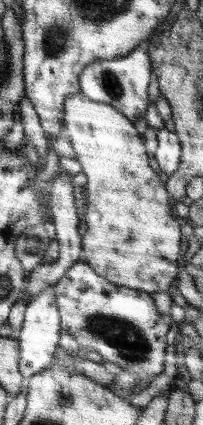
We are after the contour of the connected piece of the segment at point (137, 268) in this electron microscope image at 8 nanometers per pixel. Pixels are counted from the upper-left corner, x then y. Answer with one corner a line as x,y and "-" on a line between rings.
76,93
68,96
64,101
64,110
62,115
62,122
64,123
63,130
65,134
70,138
70,142
73,146
74,152
76,152
75,159
81,164
81,171
86,174
88,178
88,185
86,186
86,192
88,192
88,204
86,210
86,224
88,231
84,236
81,236
82,244
82,260
88,263
100,276
103,276
108,282
119,284
120,286
126,286
128,288
134,288
142,292
152,294
155,292
167,291
172,287
175,279
178,275
178,257
180,256
180,244
182,232
180,224
176,221
175,210
170,209
170,205
174,205
171,197
169,196
166,186
160,180
158,173
154,172
148,163
148,155
144,143
140,139
140,132
135,127
135,123
128,120
126,116
120,114
118,110
112,108
105,102
98,102
90,100
84,93

